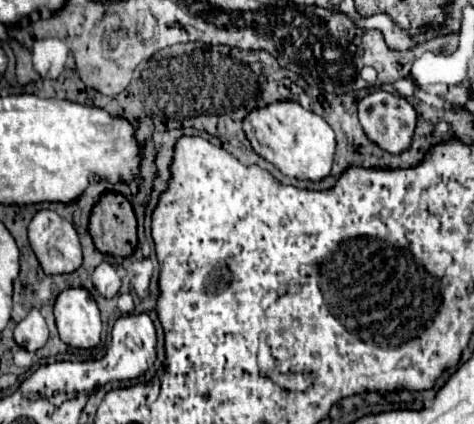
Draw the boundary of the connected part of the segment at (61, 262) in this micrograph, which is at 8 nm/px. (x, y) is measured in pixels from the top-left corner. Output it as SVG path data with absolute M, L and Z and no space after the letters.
M39 211L29 223L29 243L47 275L73 273L81 267L81 243L69 221L55 211Z

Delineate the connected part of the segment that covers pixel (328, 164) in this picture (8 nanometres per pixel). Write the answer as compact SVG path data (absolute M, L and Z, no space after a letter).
M273 103L251 111L243 121L243 129L253 151L265 161L273 163L283 175L305 181L321 181L331 173L335 155L333 129L323 117L303 109L299 103Z

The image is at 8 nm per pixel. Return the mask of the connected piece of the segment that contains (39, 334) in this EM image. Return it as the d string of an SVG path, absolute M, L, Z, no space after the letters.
M37 309L29 311L29 315L15 327L15 343L27 351L41 349L47 343L47 337L49 337L49 331L47 331L45 319Z

